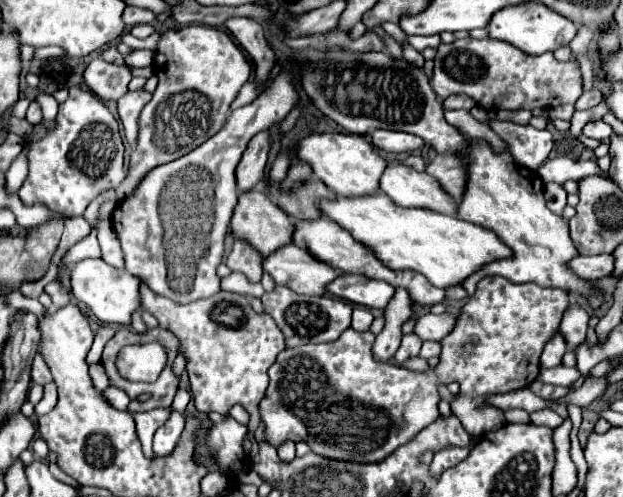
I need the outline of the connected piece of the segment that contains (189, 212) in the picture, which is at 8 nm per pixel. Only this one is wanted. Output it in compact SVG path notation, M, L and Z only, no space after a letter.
M282 71L252 103L232 111L222 131L188 155L144 175L132 195L112 211L112 227L126 257L126 271L146 281L154 293L176 303L192 303L218 293L216 267L222 261L224 237L238 199L236 165L248 141L258 131L280 123L298 99L292 73Z

